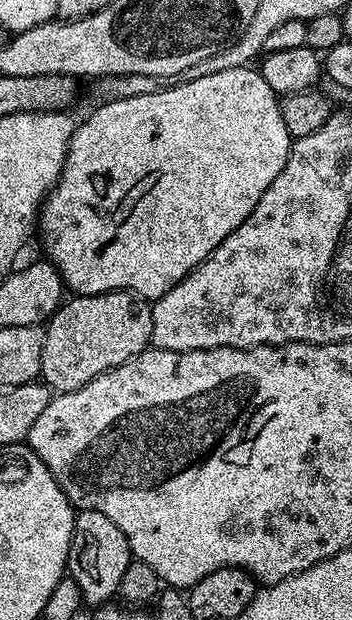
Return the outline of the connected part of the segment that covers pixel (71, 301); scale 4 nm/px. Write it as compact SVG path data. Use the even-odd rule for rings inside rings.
M130 290L71 296L46 319L43 339L42 381L52 391L61 394L71 392L148 349L151 341L151 306Z

